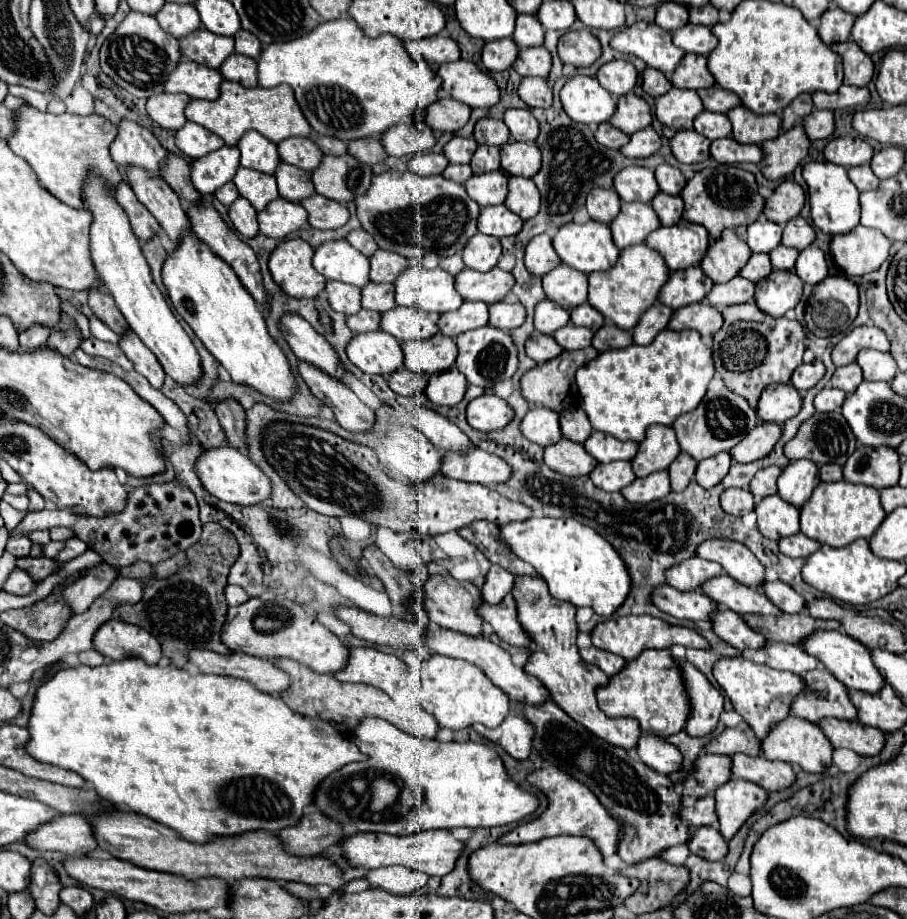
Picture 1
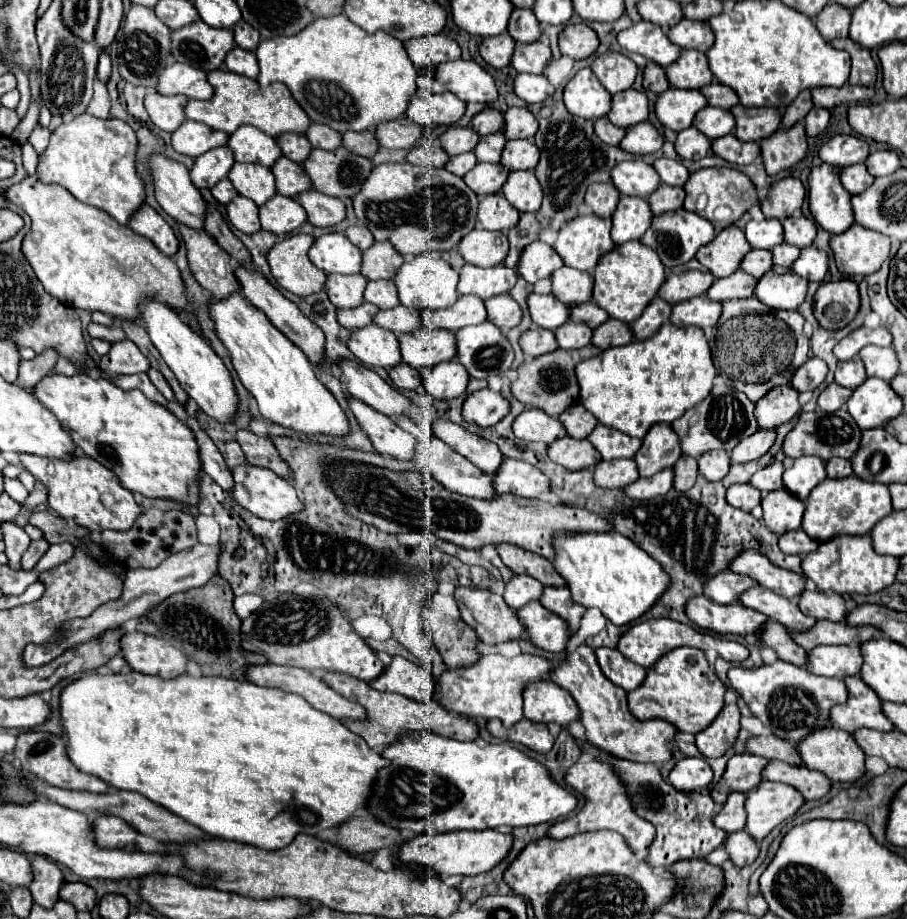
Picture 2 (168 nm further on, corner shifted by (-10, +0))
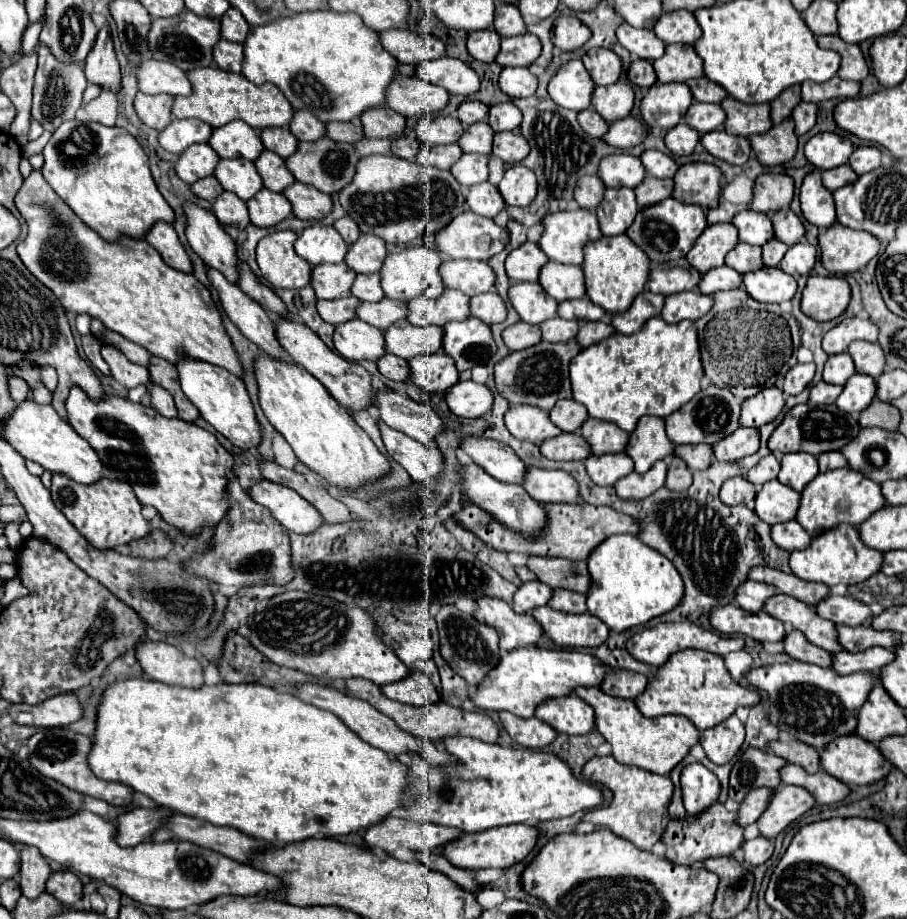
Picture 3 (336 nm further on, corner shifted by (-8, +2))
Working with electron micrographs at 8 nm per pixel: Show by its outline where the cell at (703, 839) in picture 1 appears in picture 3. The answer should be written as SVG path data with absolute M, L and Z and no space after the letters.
M757 836L753 840L745 840L743 846L741 846L741 852L743 852L743 864L747 868L751 866L759 866L763 862L767 862L773 854L773 842L763 838L763 836Z

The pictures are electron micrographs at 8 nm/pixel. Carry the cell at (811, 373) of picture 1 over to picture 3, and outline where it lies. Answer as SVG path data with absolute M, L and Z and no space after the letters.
M809 362L809 364L795 364L787 374L785 374L785 380L783 380L783 392L785 394L791 394L791 396L797 396L799 392L803 392L807 388L807 384L813 380L813 374L815 374L815 364Z

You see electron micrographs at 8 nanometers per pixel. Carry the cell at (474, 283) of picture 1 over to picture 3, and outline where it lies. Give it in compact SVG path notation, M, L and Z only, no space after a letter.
M445 260L439 268L445 288L461 290L467 296L491 292L495 288L495 272L487 262L479 260Z

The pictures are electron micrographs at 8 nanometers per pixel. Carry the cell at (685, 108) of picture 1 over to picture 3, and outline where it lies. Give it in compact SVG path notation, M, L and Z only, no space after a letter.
M653 84L641 100L641 116L647 126L659 126L669 130L683 120L683 114L693 102L693 94L687 84Z

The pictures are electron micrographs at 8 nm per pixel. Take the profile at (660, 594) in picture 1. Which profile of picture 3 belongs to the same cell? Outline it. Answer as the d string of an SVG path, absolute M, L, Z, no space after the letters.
M733 604L713 608L711 626L721 634L745 634L761 642L777 642L785 636L781 620L765 614L763 610L759 614L747 614L747 610L737 608Z

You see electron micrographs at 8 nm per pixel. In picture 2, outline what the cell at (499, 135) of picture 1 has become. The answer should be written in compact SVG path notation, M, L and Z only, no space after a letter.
M483 108L483 112L471 118L471 128L479 136L487 136L489 132L501 132L503 128L503 114L495 108Z

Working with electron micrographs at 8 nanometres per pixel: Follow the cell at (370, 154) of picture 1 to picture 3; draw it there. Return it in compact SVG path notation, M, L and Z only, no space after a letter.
M357 120L351 122L331 122L327 124L327 136L335 142L359 142L365 134L363 134L363 126Z

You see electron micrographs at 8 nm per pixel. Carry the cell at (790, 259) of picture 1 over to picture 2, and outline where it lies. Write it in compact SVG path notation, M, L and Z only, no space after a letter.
M779 244L779 246L775 246L773 250L771 250L771 254L773 254L773 264L775 266L781 266L781 268L791 268L791 264L797 260L797 256L799 256L799 250L797 250L797 246L789 246L789 244Z

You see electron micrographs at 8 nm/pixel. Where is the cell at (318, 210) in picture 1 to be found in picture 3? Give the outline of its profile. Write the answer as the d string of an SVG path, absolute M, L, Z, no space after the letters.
M295 182L285 192L287 200L293 204L293 214L301 220L321 220L333 210L331 196L319 192L315 186Z

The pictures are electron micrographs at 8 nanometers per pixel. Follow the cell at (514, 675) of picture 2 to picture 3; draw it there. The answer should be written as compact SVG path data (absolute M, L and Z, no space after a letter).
M525 646L519 650L505 652L499 664L483 678L483 682L477 684L469 700L473 700L473 704L483 711L507 710L519 718L531 718L537 704L547 698L573 694L577 686L599 686L603 676L595 676L593 668L597 664L597 658L583 652Z

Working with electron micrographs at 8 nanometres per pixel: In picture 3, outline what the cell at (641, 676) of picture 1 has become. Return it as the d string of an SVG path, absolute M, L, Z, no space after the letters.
M681 650L679 654L673 654L649 680L645 692L635 698L639 712L643 712L647 718L661 714L685 716L699 732L727 720L737 706L753 706L757 702L759 694L735 682L723 664L723 658L701 650Z

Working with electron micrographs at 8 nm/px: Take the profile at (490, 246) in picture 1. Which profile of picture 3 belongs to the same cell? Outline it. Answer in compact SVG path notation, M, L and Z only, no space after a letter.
M471 210L459 214L447 228L435 234L439 250L453 260L489 260L505 248L507 240L505 228Z

